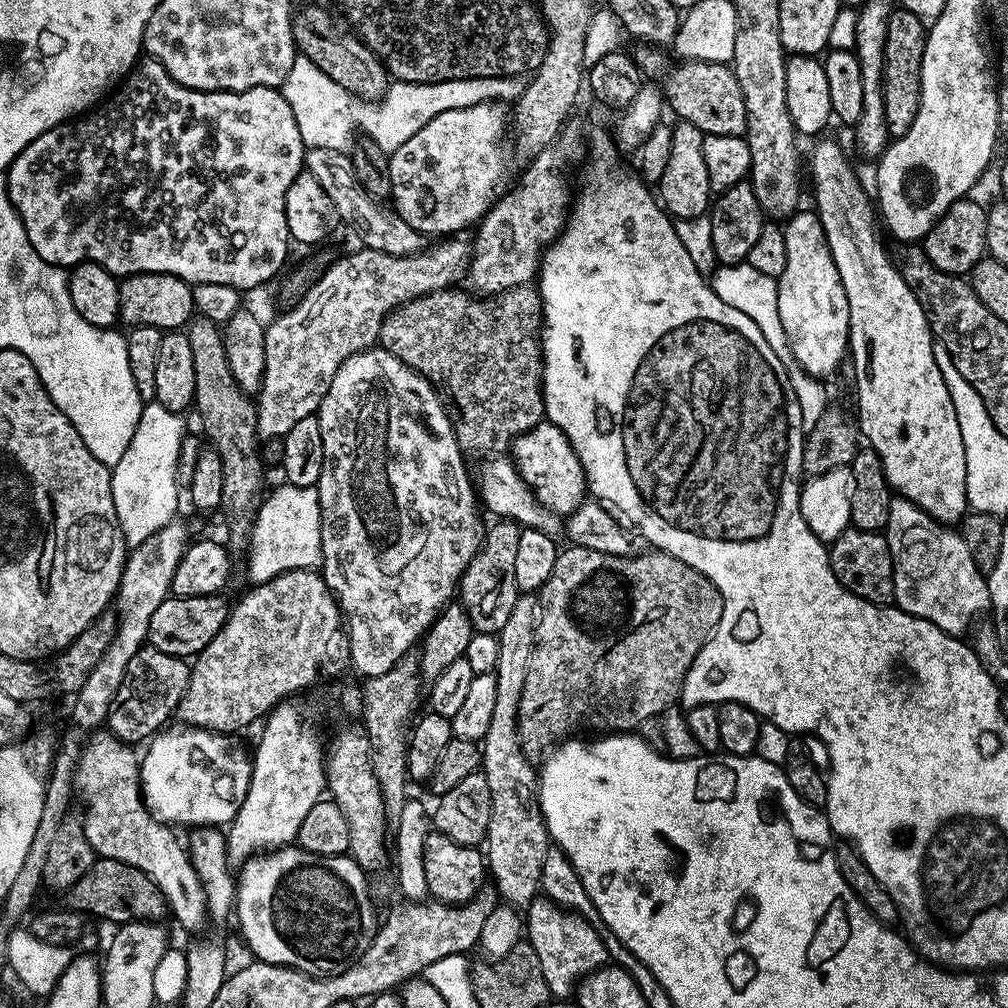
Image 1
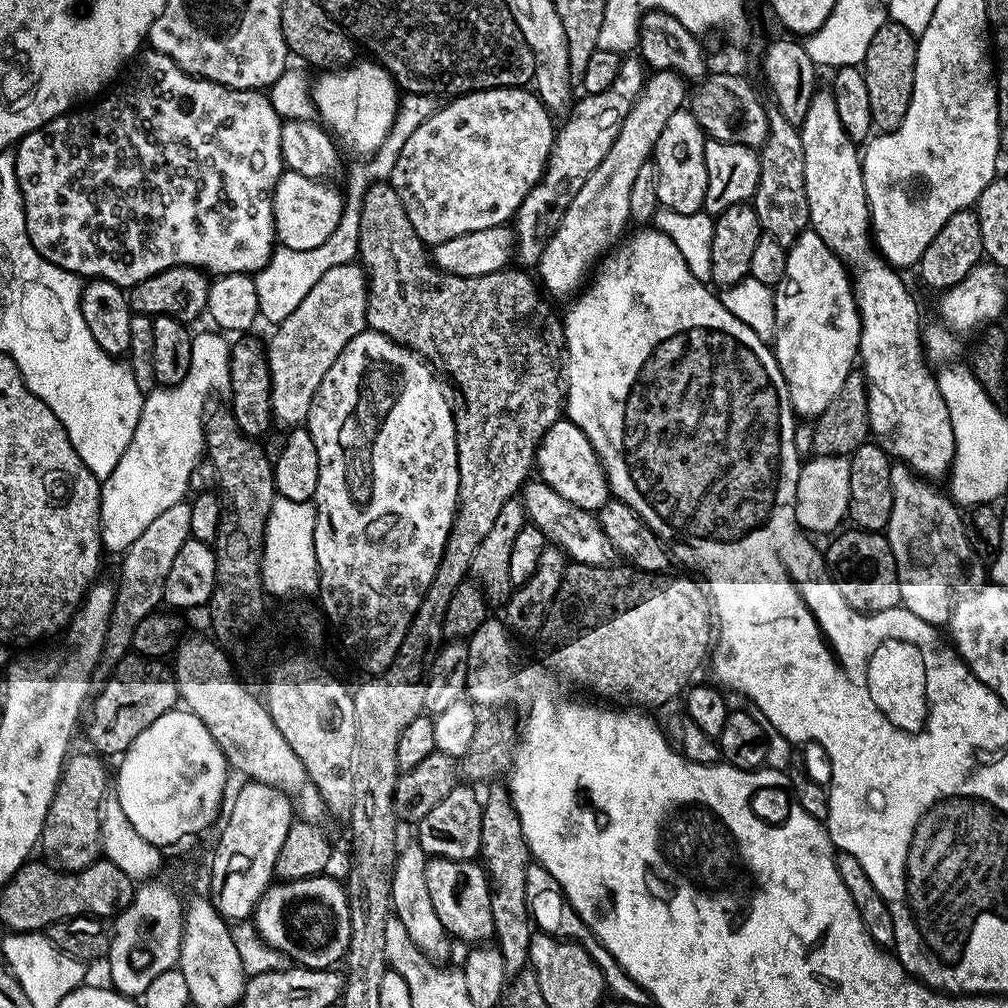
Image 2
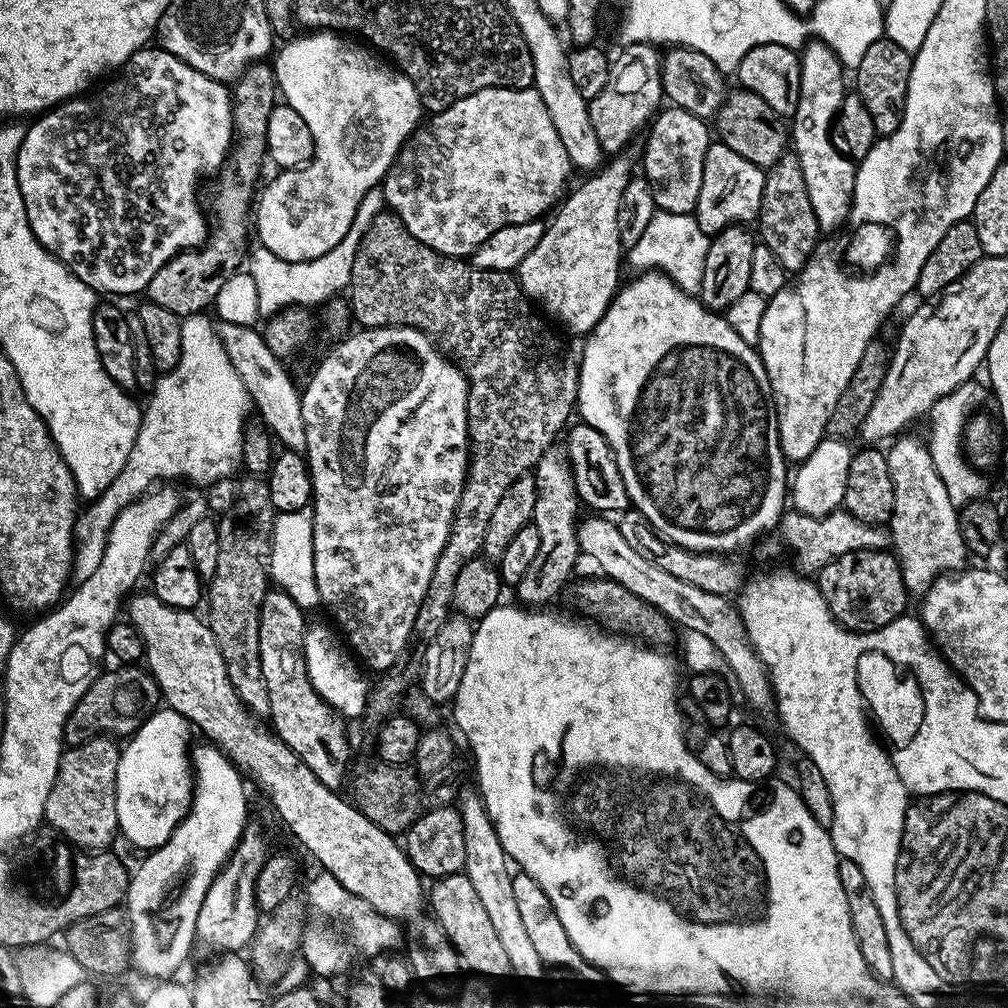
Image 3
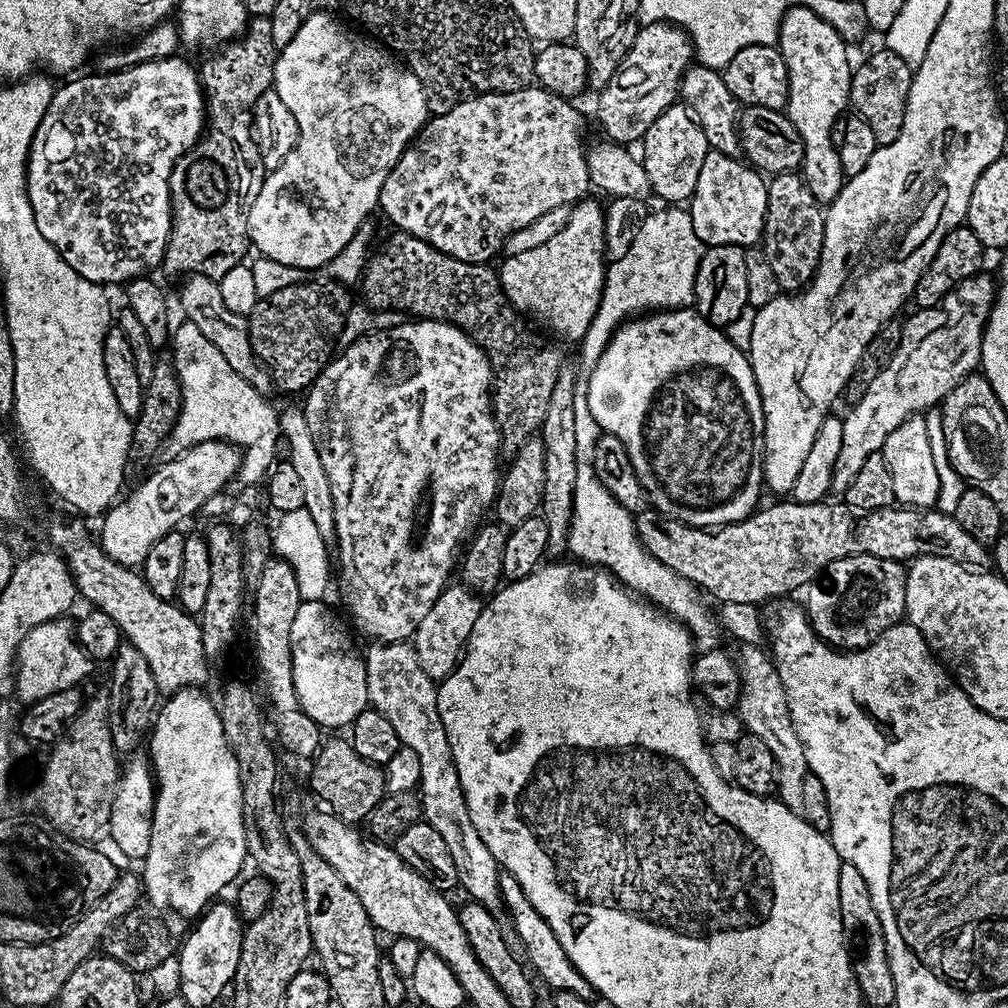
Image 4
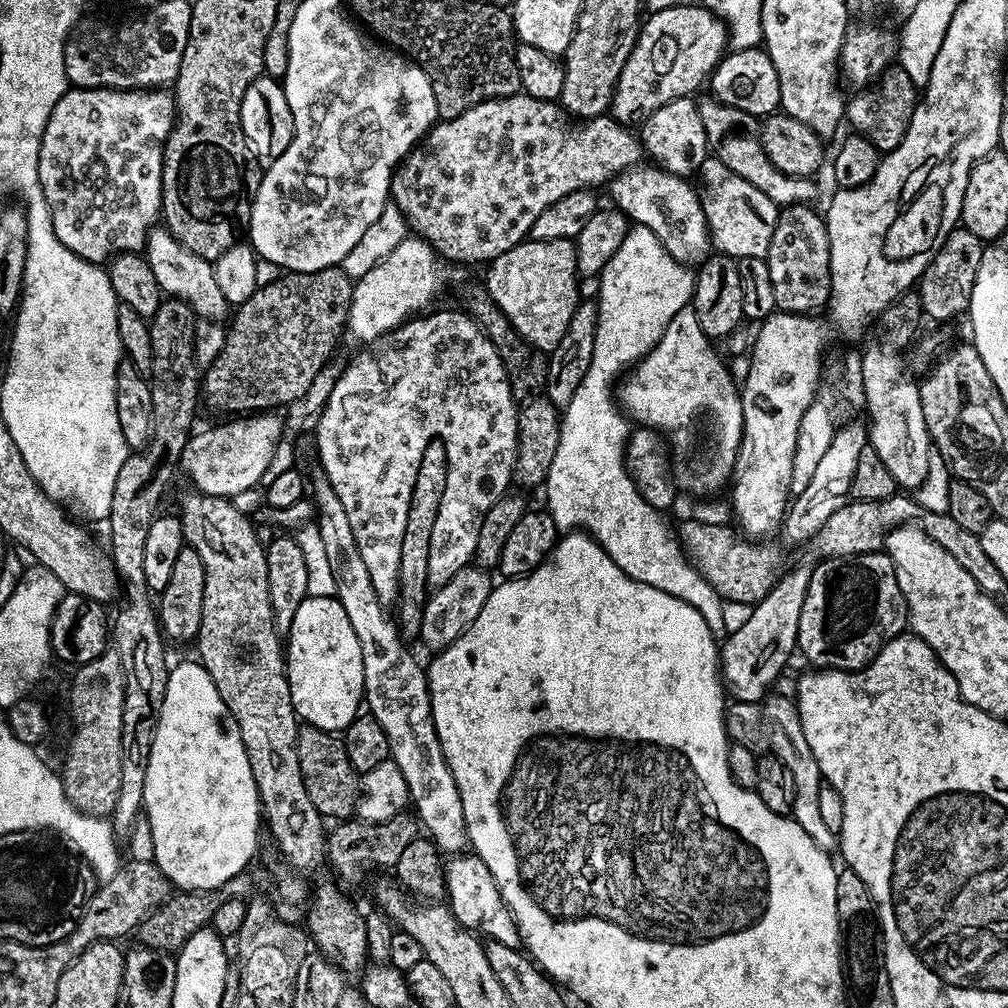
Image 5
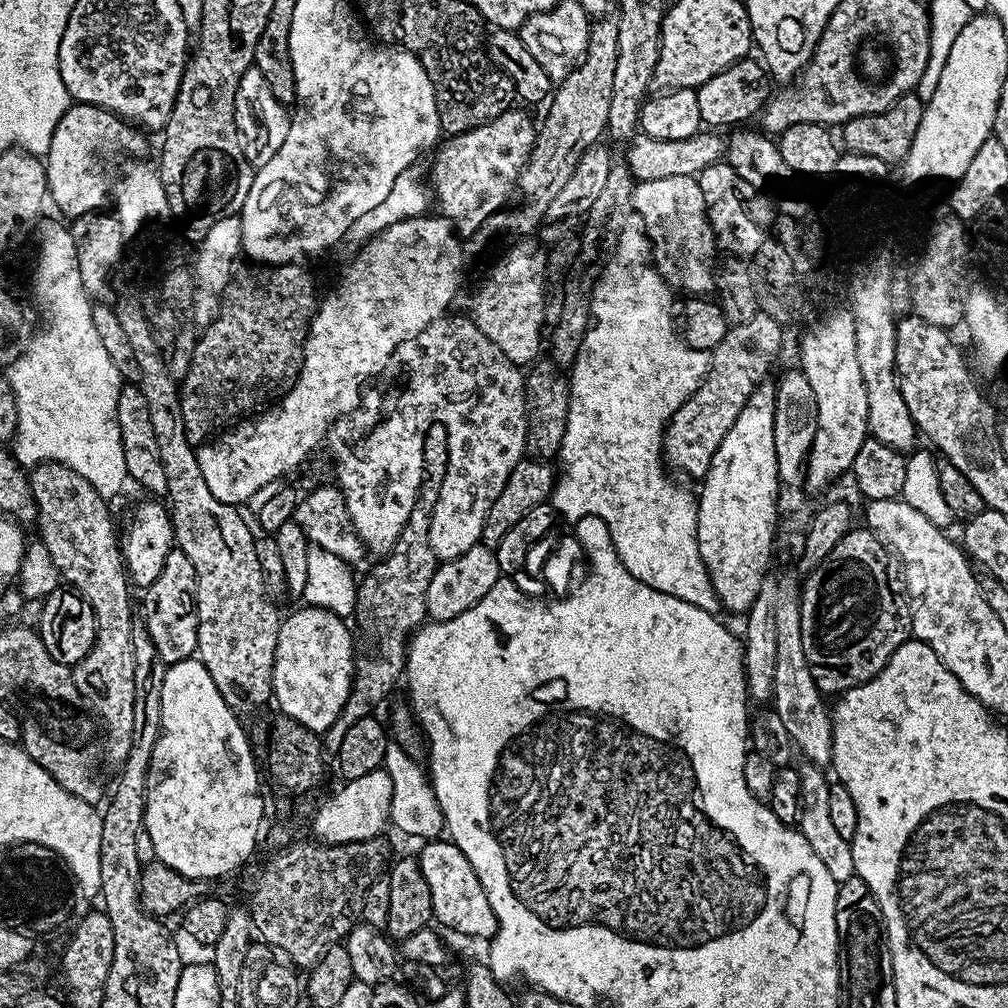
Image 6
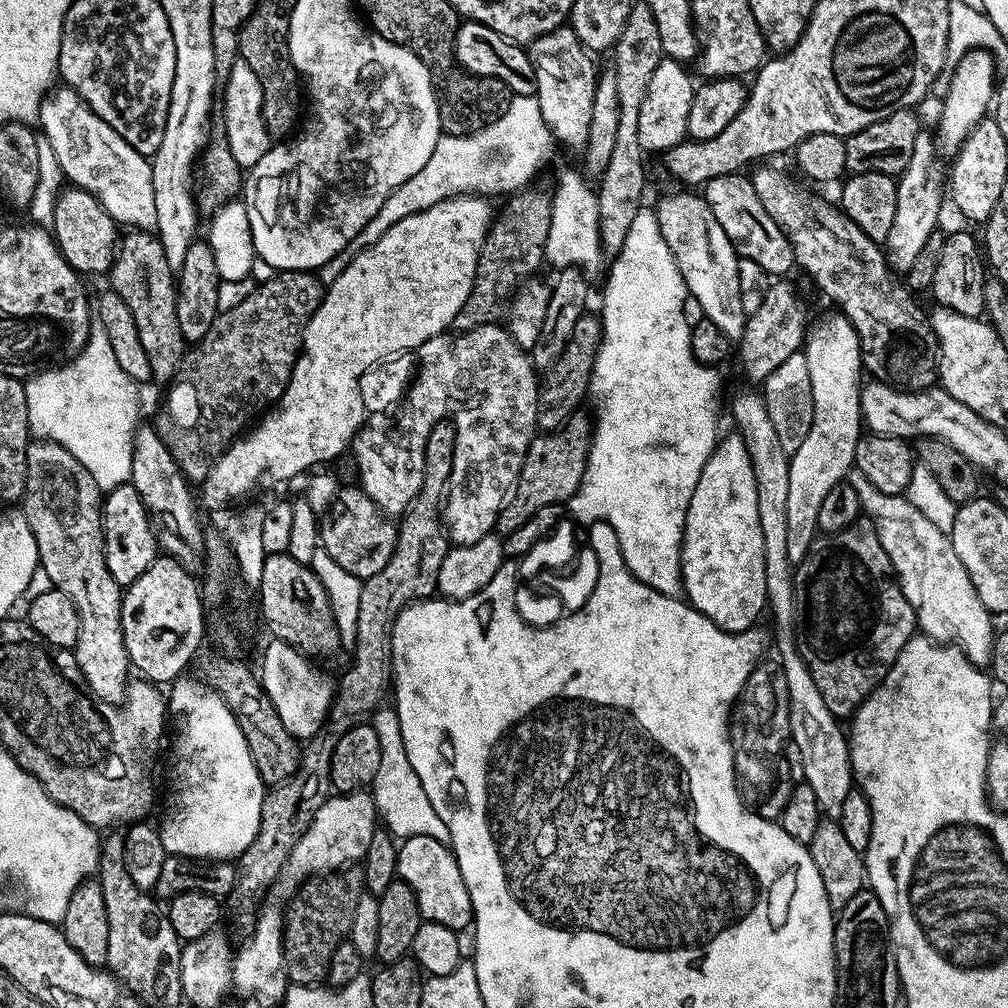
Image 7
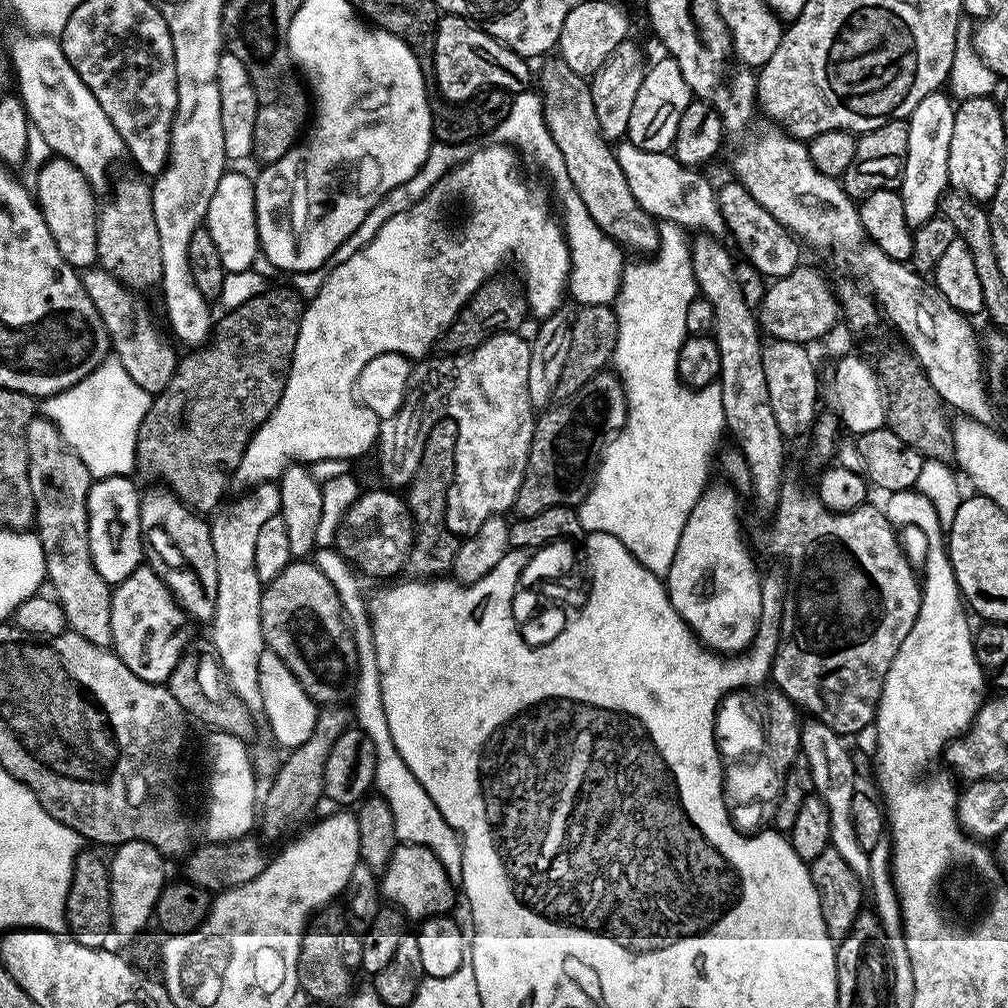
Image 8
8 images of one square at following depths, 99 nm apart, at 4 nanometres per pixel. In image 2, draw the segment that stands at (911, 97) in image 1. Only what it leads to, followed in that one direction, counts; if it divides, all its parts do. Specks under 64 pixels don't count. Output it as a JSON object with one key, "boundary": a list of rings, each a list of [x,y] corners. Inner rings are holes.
{"boundary":[[[887,22],[870,42],[862,71],[866,78],[866,91],[870,93],[872,127],[877,133],[894,131],[902,118],[906,118],[906,110],[910,110],[910,98],[914,94],[916,41],[917,37],[912,36],[906,26]]]}

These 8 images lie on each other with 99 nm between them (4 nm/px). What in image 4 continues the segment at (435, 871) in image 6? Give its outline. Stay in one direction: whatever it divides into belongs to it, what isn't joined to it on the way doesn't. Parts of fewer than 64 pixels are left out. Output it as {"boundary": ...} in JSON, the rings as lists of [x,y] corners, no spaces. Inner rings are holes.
{"boundary":[[[505,875],[500,881],[500,898],[503,907],[508,907],[508,912],[512,915],[512,924],[516,927],[516,932],[520,935],[520,940],[524,943],[524,952],[528,955],[527,963],[532,963],[531,971],[537,977],[541,976],[543,983],[547,985],[553,993],[569,992],[570,994],[578,994],[578,998],[591,1001],[594,993],[590,982],[586,982],[586,978],[582,978],[582,974],[572,965],[570,958],[566,958],[566,952],[562,950],[562,946],[554,934],[550,930],[550,926],[538,914],[530,902],[526,898],[524,891],[513,876]]]}

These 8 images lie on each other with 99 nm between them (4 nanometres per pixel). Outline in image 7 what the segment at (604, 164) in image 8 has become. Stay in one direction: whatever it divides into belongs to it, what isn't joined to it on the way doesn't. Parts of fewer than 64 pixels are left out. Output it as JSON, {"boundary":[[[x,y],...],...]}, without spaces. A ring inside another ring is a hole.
{"boundary":[[[561,26],[533,40],[527,49],[536,75],[536,101],[540,104],[542,118],[552,132],[557,145],[583,149],[590,134],[590,110],[594,106],[594,90],[598,67],[571,26]]]}

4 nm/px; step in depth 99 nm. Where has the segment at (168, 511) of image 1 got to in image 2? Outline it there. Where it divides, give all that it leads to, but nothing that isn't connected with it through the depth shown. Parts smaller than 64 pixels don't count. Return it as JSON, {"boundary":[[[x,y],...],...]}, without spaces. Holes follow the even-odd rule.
{"boundary":[[[211,330],[212,332],[196,332],[192,337],[192,349],[190,350],[190,370],[186,370],[186,378],[182,378],[182,382],[177,384],[170,384],[167,386],[157,386],[152,389],[151,392],[147,393],[144,398],[144,405],[142,406],[142,414],[138,418],[138,426],[134,426],[134,438],[130,438],[130,446],[126,446],[126,454],[122,454],[122,458],[118,458],[118,466],[114,466],[114,470],[111,472],[107,478],[105,478],[100,485],[100,542],[105,553],[108,552],[117,552],[117,554],[123,554],[128,551],[129,546],[134,543],[138,538],[138,534],[142,534],[142,530],[146,530],[146,526],[150,526],[150,522],[154,522],[154,518],[158,518],[158,514],[162,514],[165,510],[170,510],[170,506],[181,503],[189,495],[188,492],[188,483],[192,480],[192,475],[196,472],[196,467],[199,466],[200,460],[202,464],[202,457],[205,455],[206,449],[204,447],[204,422],[206,419],[206,409],[209,407],[208,404],[208,395],[211,392],[222,392],[222,394],[228,392],[228,383],[230,382],[230,340],[227,335],[221,334],[219,331]]]}

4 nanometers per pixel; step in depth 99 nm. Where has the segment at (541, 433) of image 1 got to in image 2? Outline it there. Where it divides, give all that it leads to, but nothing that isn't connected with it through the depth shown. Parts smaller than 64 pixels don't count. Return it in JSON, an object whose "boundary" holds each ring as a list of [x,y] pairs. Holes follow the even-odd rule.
{"boundary":[[[561,418],[554,422],[554,426],[544,431],[540,445],[536,447],[534,468],[539,479],[548,484],[550,490],[562,494],[566,502],[574,502],[574,506],[582,510],[593,514],[599,513],[600,508],[610,499],[608,479],[602,462],[594,446],[590,446],[590,438],[586,438],[586,434],[582,434],[582,430],[574,426],[572,420]]]}

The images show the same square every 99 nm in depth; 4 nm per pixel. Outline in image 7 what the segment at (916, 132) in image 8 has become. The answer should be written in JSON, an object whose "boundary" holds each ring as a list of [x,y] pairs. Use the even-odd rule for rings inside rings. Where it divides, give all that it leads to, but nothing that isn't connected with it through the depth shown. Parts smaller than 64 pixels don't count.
{"boundary":[[[922,134],[914,142],[914,154],[910,158],[908,168],[900,173],[896,185],[898,194],[898,210],[894,213],[894,226],[890,226],[890,234],[886,241],[886,259],[889,269],[906,274],[910,266],[914,266],[922,246],[926,246],[926,238],[937,231],[940,220],[940,188],[942,192],[942,176],[936,165],[938,148],[927,135]]]}

